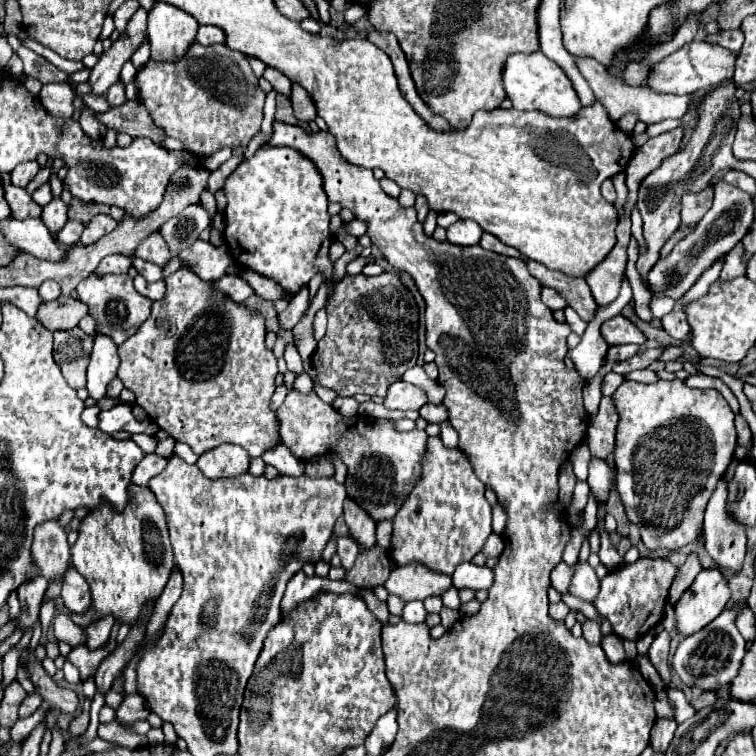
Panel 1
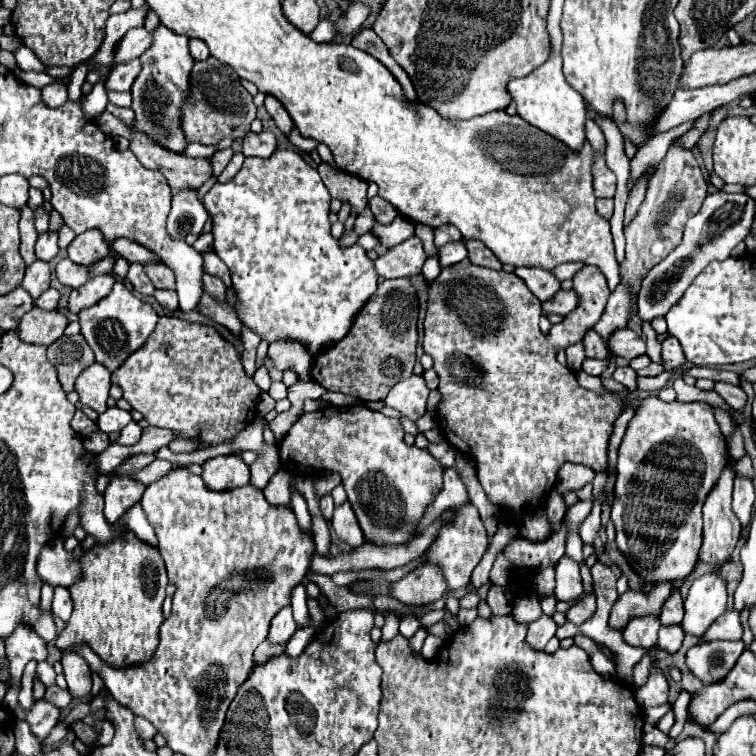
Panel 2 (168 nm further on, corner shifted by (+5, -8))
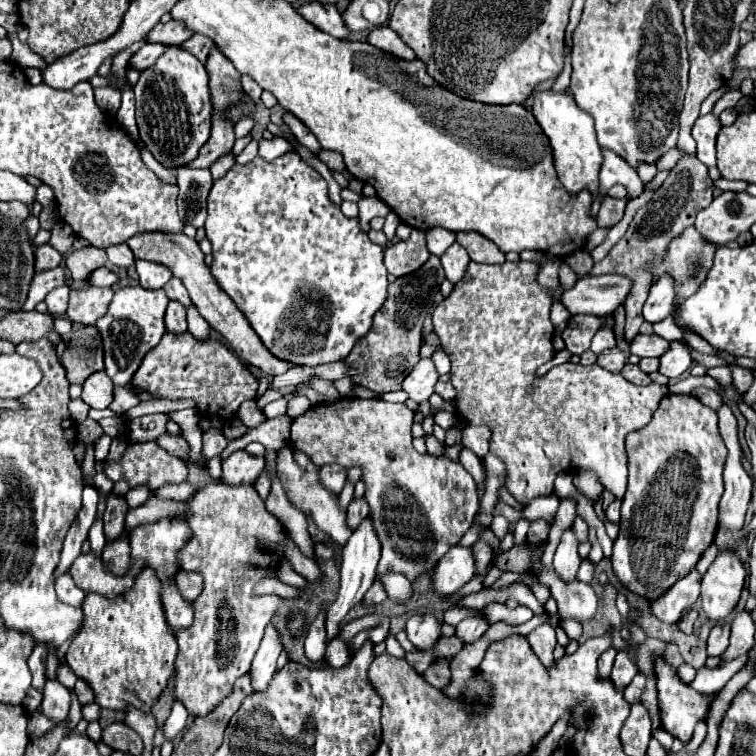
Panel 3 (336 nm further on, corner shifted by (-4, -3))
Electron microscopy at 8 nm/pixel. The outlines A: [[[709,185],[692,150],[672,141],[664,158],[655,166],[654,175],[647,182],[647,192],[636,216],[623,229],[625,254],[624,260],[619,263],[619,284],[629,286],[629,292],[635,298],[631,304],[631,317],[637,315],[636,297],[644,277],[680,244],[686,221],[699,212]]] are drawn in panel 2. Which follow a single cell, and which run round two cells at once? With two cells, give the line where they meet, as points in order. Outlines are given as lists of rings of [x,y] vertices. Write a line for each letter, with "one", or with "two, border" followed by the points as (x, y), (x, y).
A: one

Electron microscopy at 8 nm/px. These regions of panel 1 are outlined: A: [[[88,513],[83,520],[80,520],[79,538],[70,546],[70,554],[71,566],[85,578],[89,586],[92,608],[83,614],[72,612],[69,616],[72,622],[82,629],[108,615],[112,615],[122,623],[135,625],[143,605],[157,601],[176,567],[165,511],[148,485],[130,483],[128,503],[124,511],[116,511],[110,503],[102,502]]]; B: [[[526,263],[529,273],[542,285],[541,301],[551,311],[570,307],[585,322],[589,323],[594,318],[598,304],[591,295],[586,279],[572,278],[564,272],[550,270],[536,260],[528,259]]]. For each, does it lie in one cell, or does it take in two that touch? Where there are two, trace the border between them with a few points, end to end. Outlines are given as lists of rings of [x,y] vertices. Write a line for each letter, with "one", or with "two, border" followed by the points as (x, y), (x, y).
A: one
B: two, border (542, 287), (546, 286), (554, 289), (568, 306)

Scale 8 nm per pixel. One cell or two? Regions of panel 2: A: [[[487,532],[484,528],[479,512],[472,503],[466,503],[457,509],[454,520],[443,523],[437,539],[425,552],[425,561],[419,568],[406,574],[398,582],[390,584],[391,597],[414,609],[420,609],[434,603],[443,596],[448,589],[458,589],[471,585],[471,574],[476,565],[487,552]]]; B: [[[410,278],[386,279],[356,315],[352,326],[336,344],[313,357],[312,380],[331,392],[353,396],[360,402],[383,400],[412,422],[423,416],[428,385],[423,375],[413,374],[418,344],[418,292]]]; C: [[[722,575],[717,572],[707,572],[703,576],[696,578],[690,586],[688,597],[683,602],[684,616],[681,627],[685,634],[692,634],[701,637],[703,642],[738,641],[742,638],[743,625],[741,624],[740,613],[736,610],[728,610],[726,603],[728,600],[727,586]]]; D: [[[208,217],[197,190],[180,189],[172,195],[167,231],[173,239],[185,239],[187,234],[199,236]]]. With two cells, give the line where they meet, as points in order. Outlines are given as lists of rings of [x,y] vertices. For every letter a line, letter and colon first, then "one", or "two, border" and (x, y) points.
A: two, border (424, 561), (434, 563), (440, 569), (449, 588)
B: two, border (412, 374), (397, 381), (389, 389), (383, 400)
C: two, border (727, 609), (709, 626), (701, 637)
D: one

